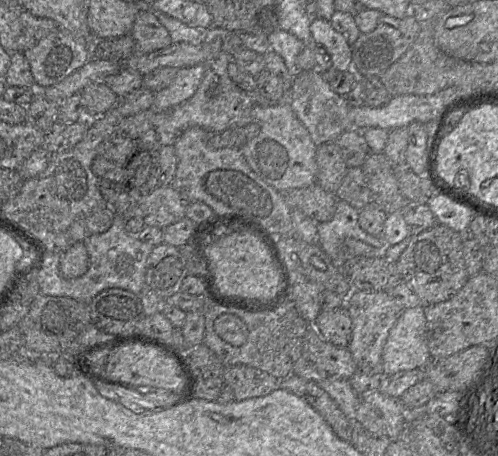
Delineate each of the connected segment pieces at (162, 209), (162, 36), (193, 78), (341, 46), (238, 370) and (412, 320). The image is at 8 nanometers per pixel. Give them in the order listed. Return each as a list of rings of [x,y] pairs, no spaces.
[[[158,186],[135,205],[141,212],[145,226],[163,229],[186,217],[189,203],[172,186]]]
[[[141,7],[130,36],[135,42],[136,54],[154,52],[172,44],[170,34],[157,19],[157,13],[148,7]]]
[[[204,64],[179,68],[171,84],[156,92],[150,109],[168,111],[190,99],[197,91],[205,73]]]
[[[318,16],[310,24],[312,43],[326,49],[337,72],[351,69],[351,46],[330,22]]]
[[[246,365],[225,366],[222,378],[237,401],[269,395],[279,388],[280,381],[260,369]]]
[[[425,307],[405,309],[391,328],[382,352],[383,374],[422,369],[430,361]]]

